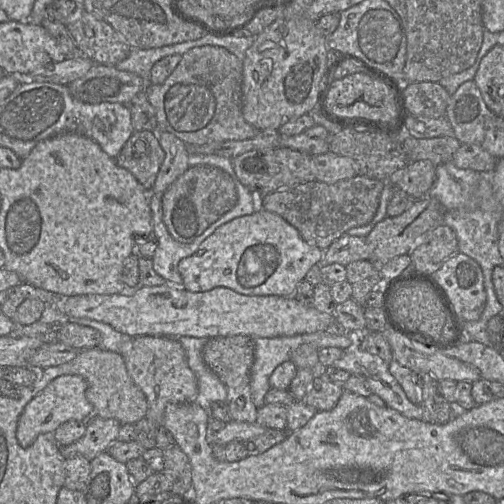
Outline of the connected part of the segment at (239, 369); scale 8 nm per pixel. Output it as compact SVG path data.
M240 335L210 338L202 350L205 364L227 388L226 403L232 421L254 423L257 420L258 408L252 401L250 391L250 370L255 354L253 339Z

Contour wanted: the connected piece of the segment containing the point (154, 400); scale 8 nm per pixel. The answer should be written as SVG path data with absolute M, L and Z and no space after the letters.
M137 336L122 345L121 355L128 374L147 398L148 411L145 417L157 427L161 425L168 404L195 401L197 380L179 341L168 337Z

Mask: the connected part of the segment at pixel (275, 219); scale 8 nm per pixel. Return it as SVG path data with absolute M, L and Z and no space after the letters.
M258 199L258 208L254 213L237 217L219 226L209 237L207 237L201 243L198 250L193 255L185 257L179 262L178 271L182 277L182 286L186 290L191 292L206 292L216 287L227 287L237 293L250 296L277 295L283 297L292 297L296 291L297 286L304 280L305 275L307 274L309 269L313 265L320 263L321 259L323 258L323 255L324 250L316 246L310 245L306 241L304 241L298 230L294 226L289 224L280 215L260 208Z

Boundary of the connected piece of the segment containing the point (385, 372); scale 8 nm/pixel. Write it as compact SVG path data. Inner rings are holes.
M356 338L354 344L342 350L344 351L343 356L334 361L332 365L333 367L348 371L351 375L360 378L373 394L378 395L385 402L387 407L397 410L407 418L424 420L424 412L422 408L419 405L413 404L407 398L400 384L389 372L388 363L376 355L361 350L358 346L358 338Z

